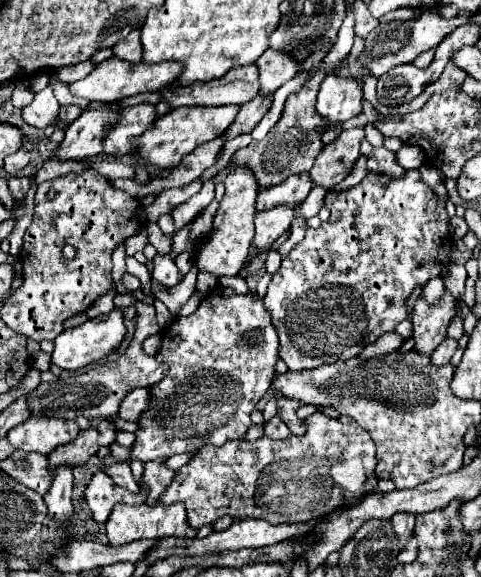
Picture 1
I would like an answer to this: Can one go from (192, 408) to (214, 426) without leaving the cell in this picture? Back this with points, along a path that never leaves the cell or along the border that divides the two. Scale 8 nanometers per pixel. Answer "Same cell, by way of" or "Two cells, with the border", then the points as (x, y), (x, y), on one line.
Same cell, by way of (202, 420)

